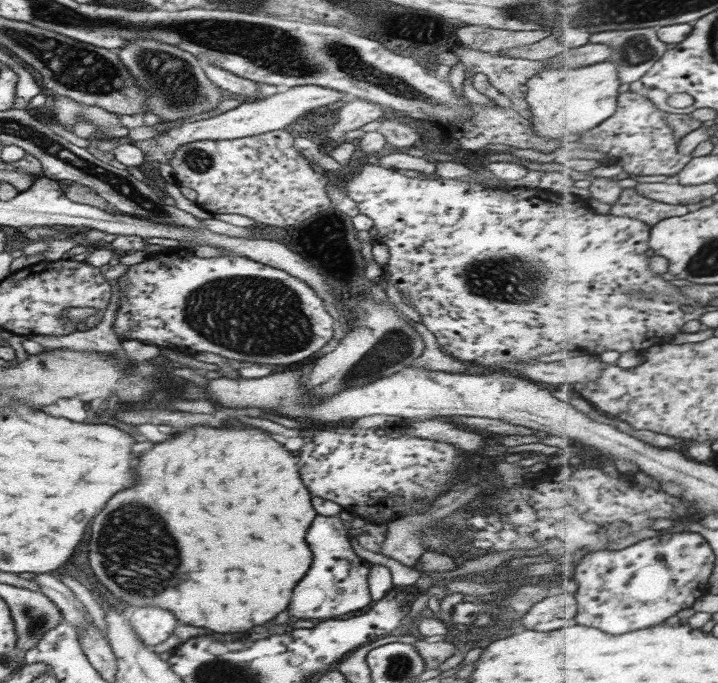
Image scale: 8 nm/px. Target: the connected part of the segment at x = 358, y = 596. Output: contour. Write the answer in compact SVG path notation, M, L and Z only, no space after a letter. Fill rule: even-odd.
M315 516L315 520L311 522L307 534L305 534L305 542L309 544L309 550L313 554L313 562L311 567L293 588L291 600L289 600L289 618L291 619L307 619L312 621L324 621L335 616L343 616L343 614L353 615L366 610L367 604L372 603L370 592L368 591L367 575L371 564L355 555L349 543L350 532L345 529L343 520L335 516Z

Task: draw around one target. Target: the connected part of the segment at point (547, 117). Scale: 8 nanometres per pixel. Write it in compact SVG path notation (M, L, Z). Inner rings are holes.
M604 60L597 64L581 68L556 68L541 70L524 83L526 86L524 98L531 112L531 133L550 142L551 139L562 140L564 133L569 136L585 134L592 128L599 127L604 120L611 119L618 111L622 80L616 62Z

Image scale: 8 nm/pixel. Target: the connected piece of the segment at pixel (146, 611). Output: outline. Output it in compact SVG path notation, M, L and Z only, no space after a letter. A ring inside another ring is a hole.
M137 607L128 619L138 639L148 647L163 642L172 634L178 620L171 611L157 607Z

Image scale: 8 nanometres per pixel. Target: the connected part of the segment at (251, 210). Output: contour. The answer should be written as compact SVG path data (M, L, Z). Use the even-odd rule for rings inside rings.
M289 129L269 131L231 140L189 141L177 147L168 160L175 187L185 186L196 192L194 201L203 210L215 214L239 214L267 226L293 226L317 214L331 203L325 195L324 171L316 171L293 147L294 134Z

